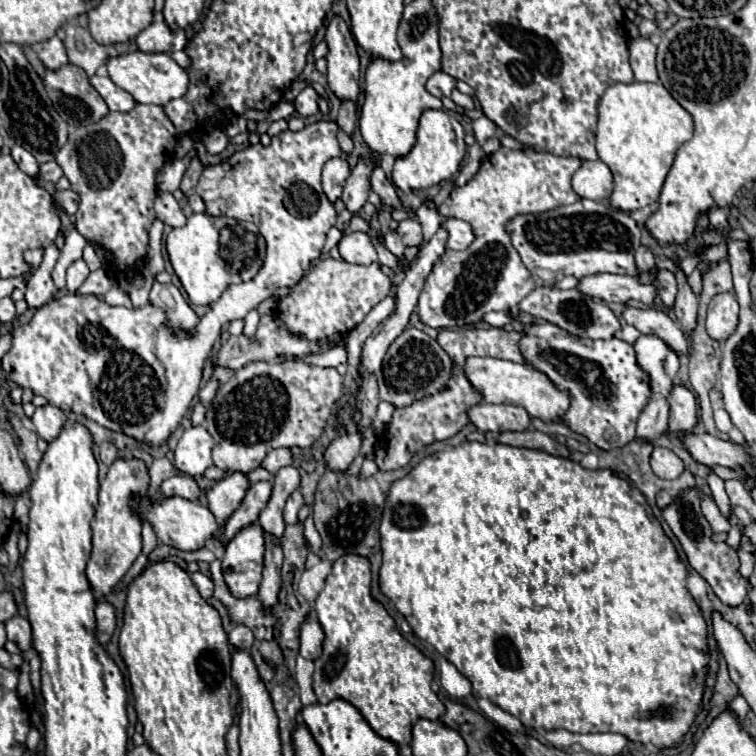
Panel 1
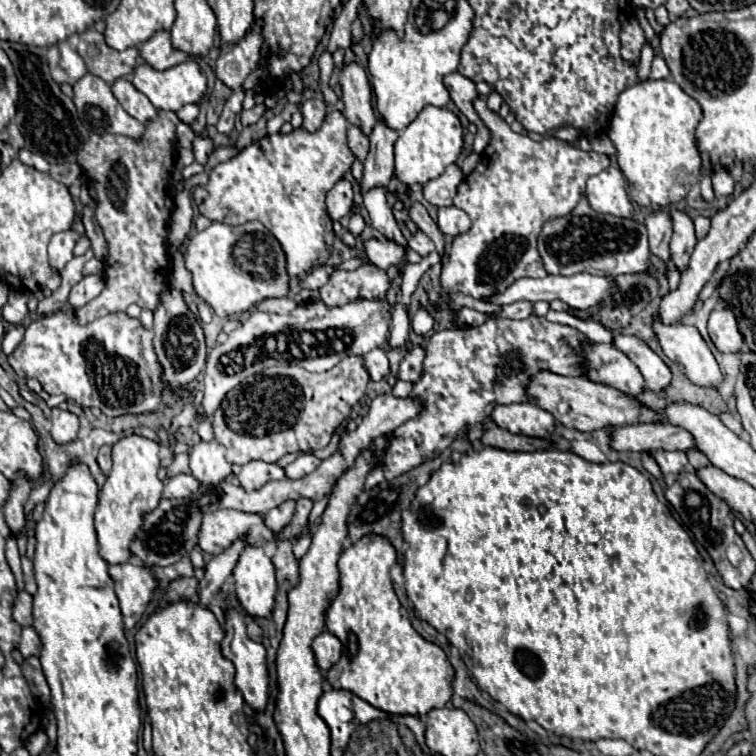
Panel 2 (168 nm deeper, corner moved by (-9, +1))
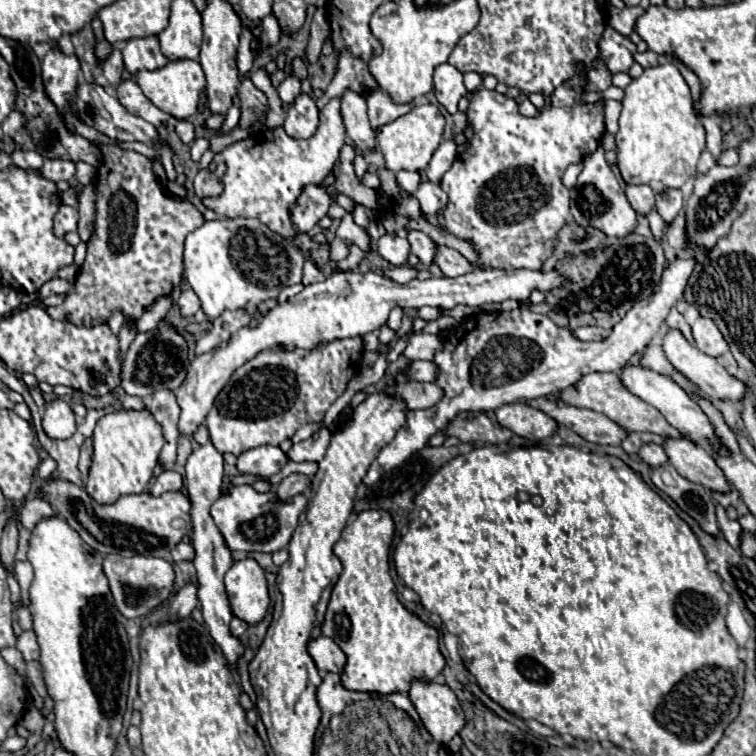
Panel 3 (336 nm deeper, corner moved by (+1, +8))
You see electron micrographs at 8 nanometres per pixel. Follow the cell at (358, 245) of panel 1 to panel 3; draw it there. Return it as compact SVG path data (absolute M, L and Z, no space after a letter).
M386 234L374 242L374 250L390 264L402 266L402 264L406 264L406 260L410 256L410 242L396 234Z

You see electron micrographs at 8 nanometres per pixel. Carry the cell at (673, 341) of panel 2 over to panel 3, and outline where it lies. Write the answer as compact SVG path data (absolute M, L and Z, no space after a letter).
M668 330L664 336L664 352L668 356L668 360L672 362L672 366L682 372L688 380L692 380L706 396L710 396L712 400L730 400L730 402L740 402L746 394L746 384L734 376L730 376L726 372L726 368L722 368L716 358L702 354L696 346L688 344L686 338L678 332L678 330Z

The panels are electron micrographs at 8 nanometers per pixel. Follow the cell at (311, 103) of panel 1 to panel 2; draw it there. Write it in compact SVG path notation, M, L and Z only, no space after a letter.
M316 97L316 99L304 101L302 115L304 115L304 125L302 127L306 131L316 131L322 125L324 117L326 117L326 103L324 103L324 99Z

